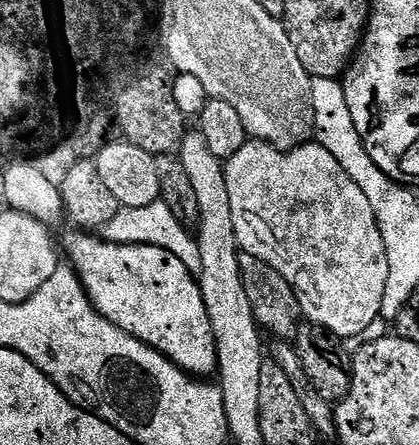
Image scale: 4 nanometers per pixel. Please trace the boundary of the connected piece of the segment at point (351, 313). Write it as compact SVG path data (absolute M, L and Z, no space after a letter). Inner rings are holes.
M250 139L241 147L239 154L224 161L224 166L227 194L231 198L231 222L235 222L235 234L240 251L259 258L288 282L293 291L293 297L297 299L300 315L308 323L324 328L326 332L337 338L361 336L373 323L378 323L383 306L383 290L387 290L387 250L383 250L383 234L379 234L375 214L371 211L371 206L363 195L363 190L359 190L359 186L355 186L355 182L351 182L351 178L347 178L347 170L343 170L343 166L339 166L339 162L335 162L335 158L331 158L331 154L327 154L324 146L316 142L306 142L297 148L282 150L273 148L261 140Z

